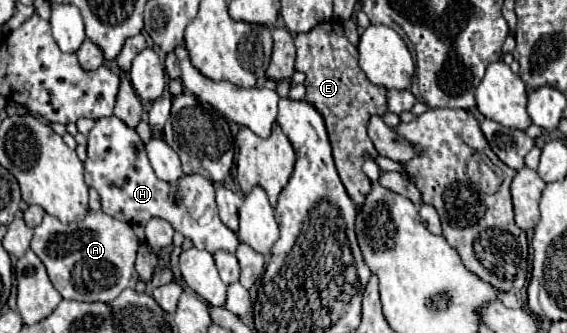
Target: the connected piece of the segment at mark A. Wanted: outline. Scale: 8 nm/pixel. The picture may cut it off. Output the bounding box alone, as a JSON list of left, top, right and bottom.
[30,210,140,302]

